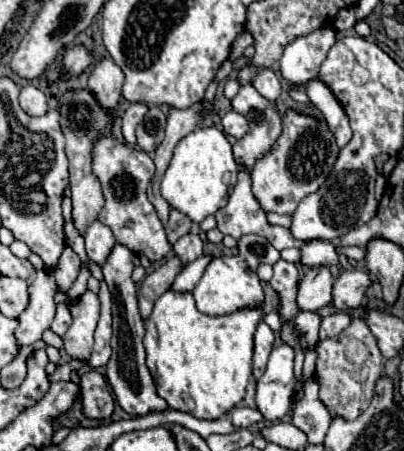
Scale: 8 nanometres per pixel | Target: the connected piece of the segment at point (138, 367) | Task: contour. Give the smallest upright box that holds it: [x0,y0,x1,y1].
[102,244,168,416]

